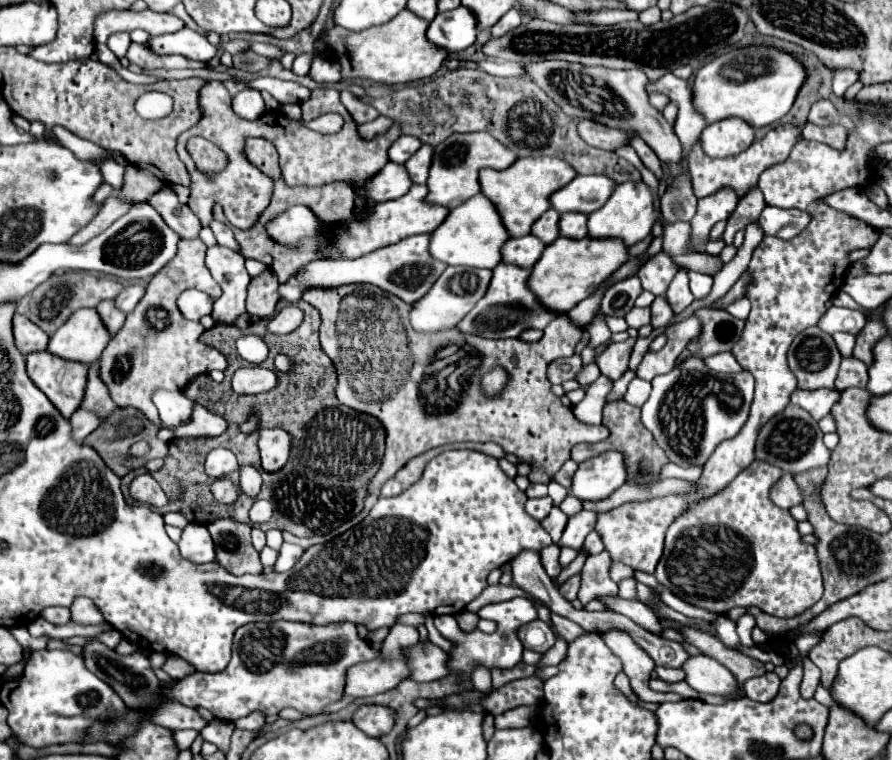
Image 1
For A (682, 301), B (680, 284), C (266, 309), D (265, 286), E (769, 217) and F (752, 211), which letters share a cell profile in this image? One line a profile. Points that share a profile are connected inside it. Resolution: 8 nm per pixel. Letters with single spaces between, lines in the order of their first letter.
A B
C D
E
F

